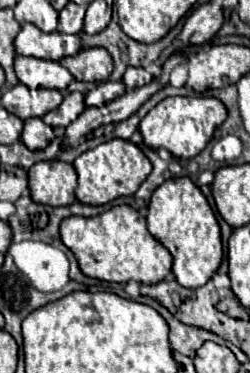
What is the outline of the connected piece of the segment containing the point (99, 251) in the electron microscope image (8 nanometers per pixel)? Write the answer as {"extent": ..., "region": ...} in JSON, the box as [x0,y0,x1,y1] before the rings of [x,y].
{"extent":[60,206,172,284],"region":[[[114,206],[94,218],[70,216],[60,224],[60,236],[74,252],[80,270],[90,278],[118,284],[128,280],[158,284],[172,270],[172,254],[148,232],[146,218],[130,206]]]}

